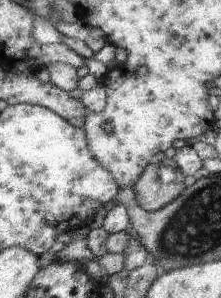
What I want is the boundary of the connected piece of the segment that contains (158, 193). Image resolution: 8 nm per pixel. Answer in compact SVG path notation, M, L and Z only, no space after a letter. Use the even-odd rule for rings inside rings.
M174 158L151 163L134 184L139 206L150 213L171 204L186 189L185 176Z

